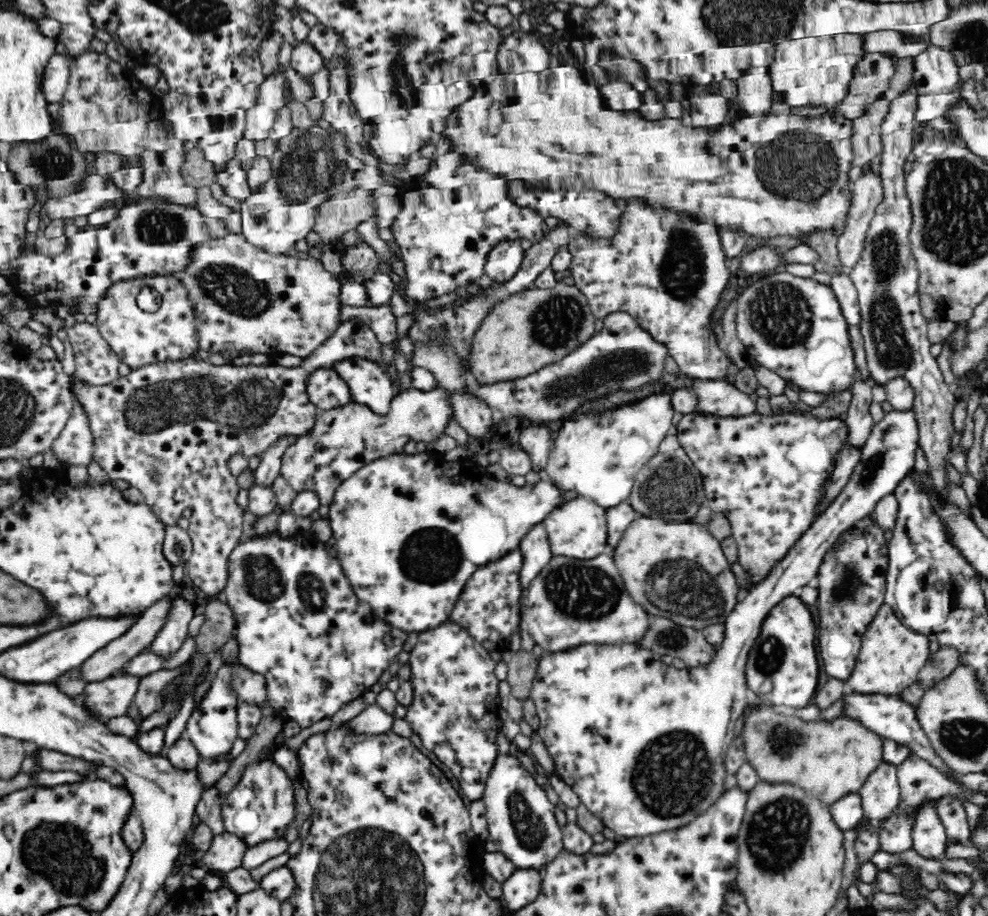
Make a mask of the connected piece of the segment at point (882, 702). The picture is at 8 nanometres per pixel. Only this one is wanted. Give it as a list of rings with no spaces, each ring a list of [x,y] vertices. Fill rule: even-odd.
[[[852,693],[852,696],[844,698],[847,708],[844,717],[853,717],[860,720],[870,731],[878,733],[883,739],[890,739],[900,745],[907,746],[915,756],[927,760],[934,768],[937,768],[950,782],[956,782],[961,790],[969,790],[958,778],[954,769],[944,761],[931,746],[928,735],[922,729],[917,718],[917,706],[911,704],[900,695],[862,695]]]

